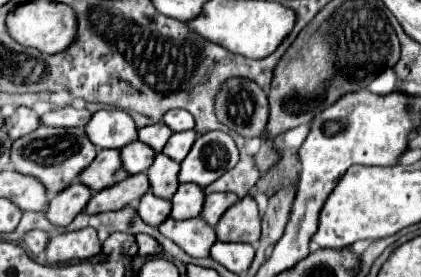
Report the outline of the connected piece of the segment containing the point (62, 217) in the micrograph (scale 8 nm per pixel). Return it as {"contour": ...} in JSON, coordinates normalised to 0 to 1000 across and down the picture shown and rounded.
{"contour":[[[181,653],[171,661],[171,675],[162,675],[162,690],[147,690],[114,733],[109,783],[138,819],[157,819],[176,798],[185,769],[200,762],[214,711],[219,711],[219,690],[200,661]]]}

